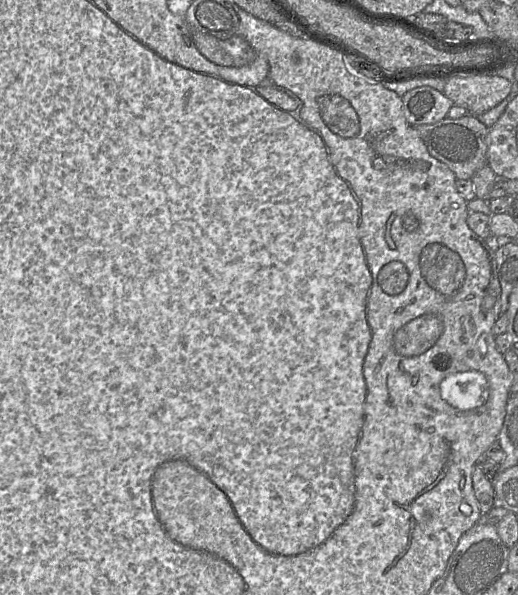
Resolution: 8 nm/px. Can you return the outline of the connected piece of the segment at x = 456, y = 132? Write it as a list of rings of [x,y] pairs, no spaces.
[[[465,115],[459,119],[444,118],[435,124],[413,126],[427,146],[429,153],[444,163],[458,180],[471,180],[487,164],[488,128],[477,116]]]

